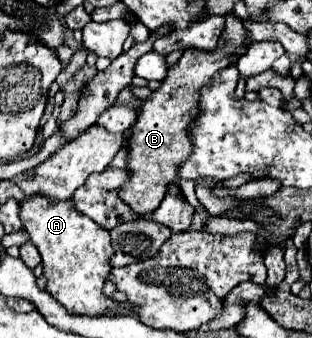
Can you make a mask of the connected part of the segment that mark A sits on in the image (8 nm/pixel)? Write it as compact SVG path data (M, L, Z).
M42 196L30 198L26 202L20 204L20 218L24 224L24 230L28 230L32 244L38 248L40 256L42 256L42 266L44 266L44 278L46 278L46 290L50 292L50 296L54 300L58 300L70 314L84 314L84 316L110 316L112 310L126 310L128 316L136 316L136 310L130 302L116 302L110 296L106 296L102 292L112 266L110 266L110 258L114 256L112 244L110 244L110 234L108 230L100 228L98 224L94 224L88 216L82 216L80 212L74 210L72 202L48 202Z

